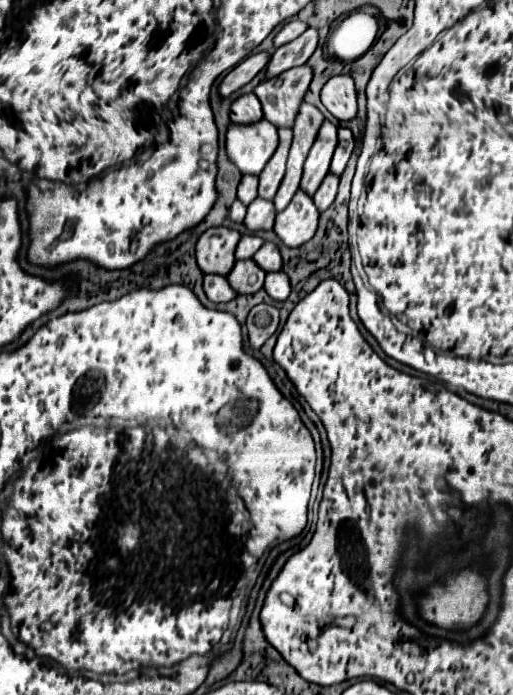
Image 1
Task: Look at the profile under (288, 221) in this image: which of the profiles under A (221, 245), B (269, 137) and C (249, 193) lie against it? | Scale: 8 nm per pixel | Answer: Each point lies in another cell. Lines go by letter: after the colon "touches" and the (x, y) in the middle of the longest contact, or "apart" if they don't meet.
A: apart
B: apart
C: apart

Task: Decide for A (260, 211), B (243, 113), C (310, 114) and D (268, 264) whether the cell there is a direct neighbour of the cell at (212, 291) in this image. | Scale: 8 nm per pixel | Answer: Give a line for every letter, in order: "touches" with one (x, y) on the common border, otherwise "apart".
A: apart
B: apart
C: apart
D: apart

